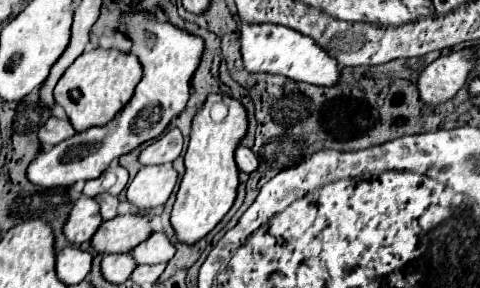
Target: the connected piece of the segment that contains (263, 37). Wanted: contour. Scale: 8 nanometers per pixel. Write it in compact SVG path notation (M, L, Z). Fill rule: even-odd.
M240 22L240 32L242 32L242 60L248 72L282 74L290 80L308 82L316 86L332 86L338 82L336 60L328 52L324 52L312 38L278 24L248 26Z

